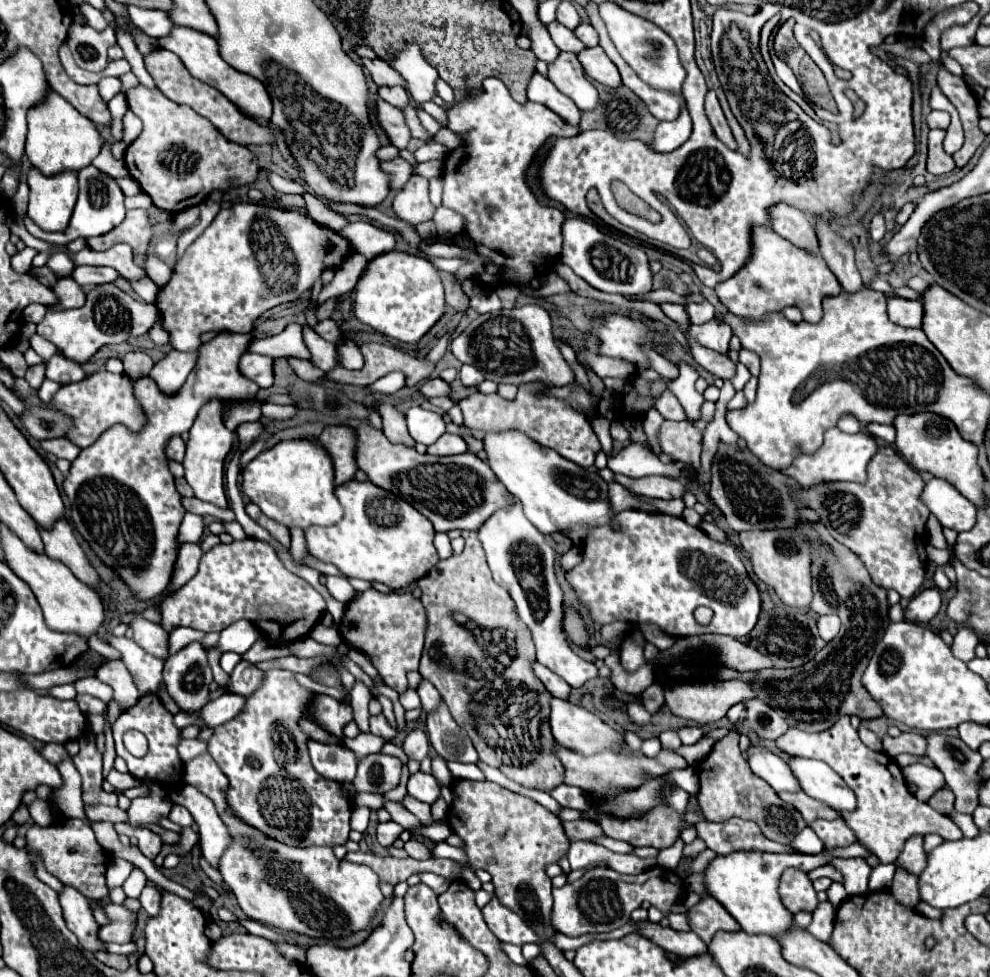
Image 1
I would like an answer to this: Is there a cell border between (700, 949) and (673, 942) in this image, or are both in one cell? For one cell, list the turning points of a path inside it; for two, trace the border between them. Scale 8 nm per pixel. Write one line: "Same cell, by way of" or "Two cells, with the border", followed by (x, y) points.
Same cell, by way of (687, 950)

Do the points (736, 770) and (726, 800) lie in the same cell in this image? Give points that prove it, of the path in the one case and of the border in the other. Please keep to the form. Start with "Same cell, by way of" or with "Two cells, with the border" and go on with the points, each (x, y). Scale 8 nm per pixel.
Same cell, by way of (726, 783)

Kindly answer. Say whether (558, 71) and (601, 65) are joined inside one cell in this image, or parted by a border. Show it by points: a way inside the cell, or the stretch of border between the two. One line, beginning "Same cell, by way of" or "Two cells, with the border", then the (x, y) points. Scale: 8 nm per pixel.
Two cells, with the border (577, 54), (578, 61), (580, 61), (580, 63), (582, 64), (584, 71), (587, 73), (587, 76), (589, 76), (589, 78), (594, 82)

